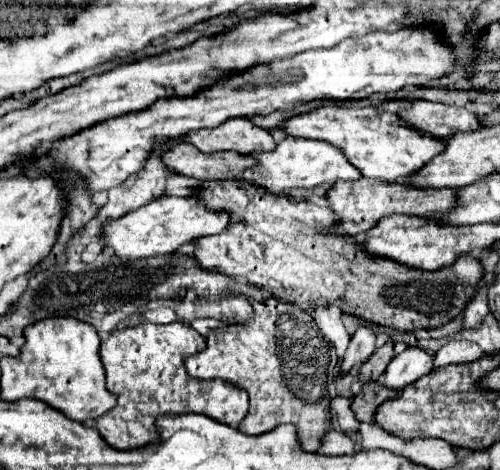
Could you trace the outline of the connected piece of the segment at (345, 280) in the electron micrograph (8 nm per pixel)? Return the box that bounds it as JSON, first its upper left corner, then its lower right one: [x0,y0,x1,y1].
[193,180,481,332]

